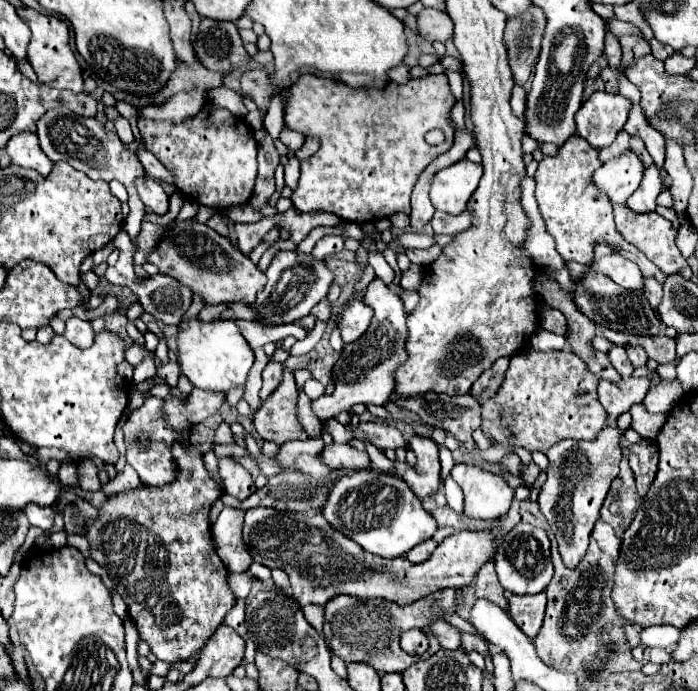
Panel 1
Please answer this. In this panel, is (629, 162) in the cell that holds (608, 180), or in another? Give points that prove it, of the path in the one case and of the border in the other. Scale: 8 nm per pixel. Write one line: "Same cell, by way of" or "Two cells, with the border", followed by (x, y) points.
Same cell, by way of (618, 170)

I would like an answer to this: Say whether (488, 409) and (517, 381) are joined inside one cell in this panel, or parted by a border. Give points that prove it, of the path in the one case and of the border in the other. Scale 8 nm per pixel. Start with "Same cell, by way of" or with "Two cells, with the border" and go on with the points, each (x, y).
Same cell, by way of (515, 402)

